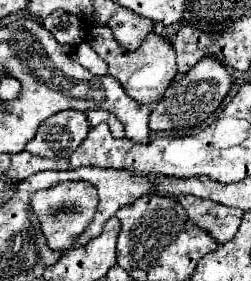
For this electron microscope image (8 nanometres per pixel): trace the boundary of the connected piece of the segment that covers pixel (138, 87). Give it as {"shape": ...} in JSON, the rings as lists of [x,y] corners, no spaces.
{"shape":[[[102,26],[90,28],[86,42],[108,64],[108,74],[114,76],[122,84],[126,94],[140,104],[158,104],[158,100],[162,100],[162,96],[164,96],[164,90],[170,86],[172,78],[176,76],[176,56],[172,52],[170,44],[166,44],[166,40],[158,34],[150,34],[144,40],[142,48],[138,48],[134,52],[122,52],[122,48],[118,48],[110,28],[102,28]]]}

